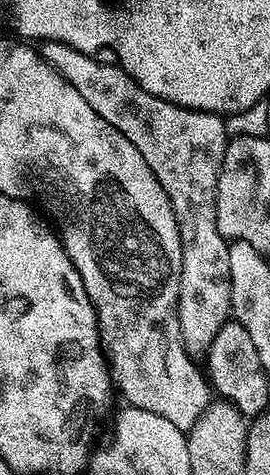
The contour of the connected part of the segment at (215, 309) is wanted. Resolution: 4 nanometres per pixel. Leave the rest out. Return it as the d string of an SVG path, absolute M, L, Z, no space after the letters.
M47 41L44 56L88 99L88 107L96 115L125 133L128 143L144 155L155 179L168 195L182 244L178 297L182 342L191 355L209 354L220 327L232 317L229 244L216 223L218 172L222 170L228 144L228 132L222 122L225 120L216 113L201 113L198 109L168 103L141 89L117 64L105 65L98 61L102 59L76 51L71 45Z

